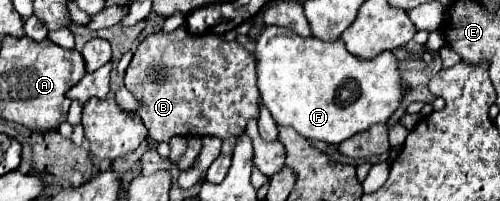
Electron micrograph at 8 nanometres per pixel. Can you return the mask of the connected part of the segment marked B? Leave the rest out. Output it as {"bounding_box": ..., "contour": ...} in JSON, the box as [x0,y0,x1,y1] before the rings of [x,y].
{"bounding_box":[124,26,260,142],"contour":[[[178,26],[174,32],[170,34],[164,34],[164,32],[156,32],[156,34],[150,34],[146,36],[138,50],[134,52],[134,58],[126,70],[126,76],[124,76],[124,84],[126,88],[142,100],[142,108],[136,112],[144,126],[148,128],[148,134],[156,140],[156,142],[168,142],[172,136],[216,136],[220,140],[228,140],[228,138],[238,138],[240,132],[246,130],[246,124],[248,120],[258,120],[260,118],[260,94],[258,94],[258,88],[256,88],[256,70],[254,70],[254,56],[250,50],[246,50],[242,44],[238,42],[224,42],[218,34],[204,34],[204,36],[192,36],[186,32],[186,26]]]}

